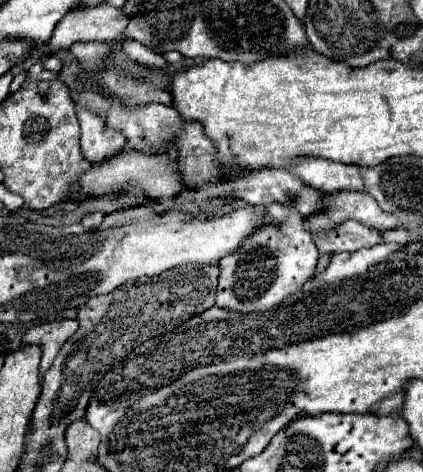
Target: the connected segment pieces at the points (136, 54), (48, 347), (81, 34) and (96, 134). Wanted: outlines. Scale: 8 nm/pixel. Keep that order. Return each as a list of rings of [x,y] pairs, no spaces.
[[[125,41],[123,43],[123,51],[137,63],[141,65],[149,65],[149,67],[155,67],[155,69],[165,69],[167,67],[167,61],[163,59],[163,55],[151,51],[149,47],[137,43],[137,41]]]
[[[59,319],[59,321],[49,321],[43,325],[33,327],[25,337],[23,345],[41,345],[43,357],[41,357],[41,375],[51,367],[53,359],[57,357],[59,349],[63,343],[77,331],[77,321],[75,319]]]
[[[109,5],[69,11],[55,27],[53,39],[41,45],[47,53],[69,49],[75,41],[117,41],[129,23],[129,15]]]
[[[77,111],[77,117],[81,123],[81,151],[91,163],[113,157],[125,147],[125,135],[117,135],[117,131],[105,127],[97,115],[89,115],[89,111]]]

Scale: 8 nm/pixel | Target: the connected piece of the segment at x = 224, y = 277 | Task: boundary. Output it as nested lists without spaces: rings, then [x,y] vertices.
[[[267,205],[269,227],[261,227],[257,235],[249,235],[237,251],[219,259],[219,287],[217,305],[231,311],[263,311],[269,309],[289,295],[295,295],[301,285],[313,275],[319,259],[319,251],[305,227],[301,227],[301,215],[295,207]]]

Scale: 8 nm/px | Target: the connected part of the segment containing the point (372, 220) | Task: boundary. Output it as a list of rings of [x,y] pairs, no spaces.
[[[337,191],[323,197],[323,211],[313,215],[311,219],[305,219],[305,227],[315,231],[325,231],[335,227],[343,219],[357,219],[367,227],[373,229],[399,229],[399,221],[381,211],[375,199],[369,193],[357,193],[357,191]]]

